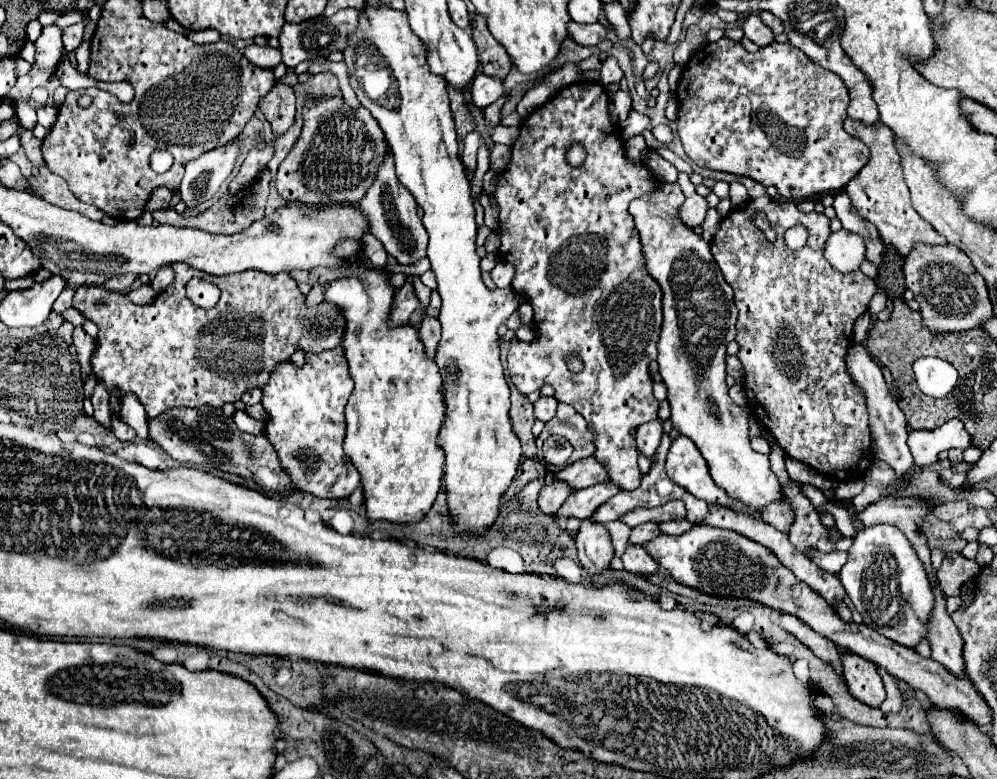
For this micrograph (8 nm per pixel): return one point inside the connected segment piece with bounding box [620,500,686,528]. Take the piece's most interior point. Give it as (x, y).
(674, 510)

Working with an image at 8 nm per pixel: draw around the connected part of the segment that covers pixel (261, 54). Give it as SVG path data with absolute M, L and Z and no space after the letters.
M248 46L244 50L244 56L256 64L256 66L262 66L262 68L274 68L276 64L282 62L282 54L276 50L276 48L270 48L270 46Z

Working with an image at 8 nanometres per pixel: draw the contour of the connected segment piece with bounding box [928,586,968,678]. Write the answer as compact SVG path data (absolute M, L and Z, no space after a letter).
M940 586L934 588L934 596L936 596L936 606L928 634L932 658L940 662L956 678L968 678L962 660L962 636L946 612L946 596L940 590Z

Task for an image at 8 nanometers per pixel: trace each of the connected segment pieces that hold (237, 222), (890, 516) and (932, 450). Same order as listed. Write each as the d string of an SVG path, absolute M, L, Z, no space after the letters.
M264 168L264 170L260 170L260 174L254 178L254 182L250 186L246 186L244 190L240 190L236 194L224 194L212 208L208 208L204 214L200 214L196 218L182 218L180 214L176 214L174 208L157 210L152 213L152 216L159 224L200 228L200 230L206 230L210 234L236 234L236 232L242 232L254 220L260 220L264 216L266 198L268 198L268 192L270 192L268 182L270 182L270 172L268 172L268 168Z
M882 498L876 504L870 504L862 514L856 514L866 526L874 524L892 524L902 528L902 532L912 542L918 558L922 560L931 586L937 584L936 572L931 566L931 552L928 550L927 538L918 534L918 526L922 516L926 516L932 508L920 498Z
M950 420L944 426L934 430L914 430L908 436L908 446L912 450L912 458L920 466L934 464L942 450L970 446L970 434L964 430L960 420Z

